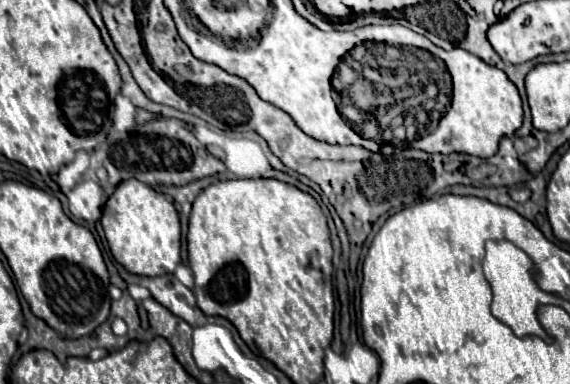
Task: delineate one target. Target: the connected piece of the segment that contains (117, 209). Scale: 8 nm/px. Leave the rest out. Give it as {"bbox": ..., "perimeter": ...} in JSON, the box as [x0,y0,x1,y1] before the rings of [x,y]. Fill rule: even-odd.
{"bbox":[101,178,181,274],"perimeter":[[[135,178],[117,184],[115,192],[103,206],[101,226],[105,230],[105,238],[113,258],[133,274],[169,274],[179,264],[181,228],[175,206],[167,202],[163,194],[155,192]]]}

